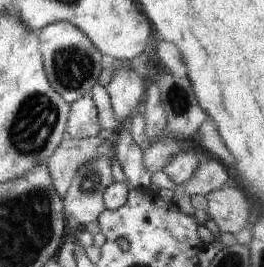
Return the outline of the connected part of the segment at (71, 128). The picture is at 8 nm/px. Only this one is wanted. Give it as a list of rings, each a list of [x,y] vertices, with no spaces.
[[[89,96],[70,104],[70,116],[66,131],[74,140],[95,137],[101,128],[97,108]]]

